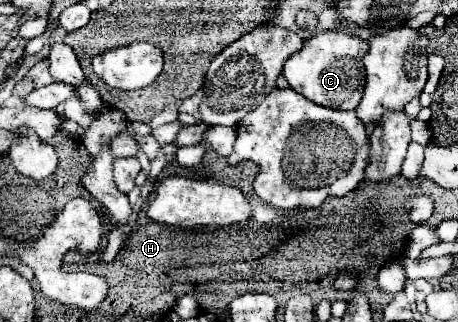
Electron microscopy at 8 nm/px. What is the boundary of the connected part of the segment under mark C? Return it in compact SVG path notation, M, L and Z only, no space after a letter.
M324 32L324 34L318 34L310 40L306 40L302 50L288 58L282 74L288 80L290 88L294 88L298 94L306 96L314 104L320 104L320 106L326 106L332 110L354 110L362 98L362 92L364 92L364 62L362 62L362 58L366 56L366 52L368 52L368 42L358 36L340 34L340 32Z

